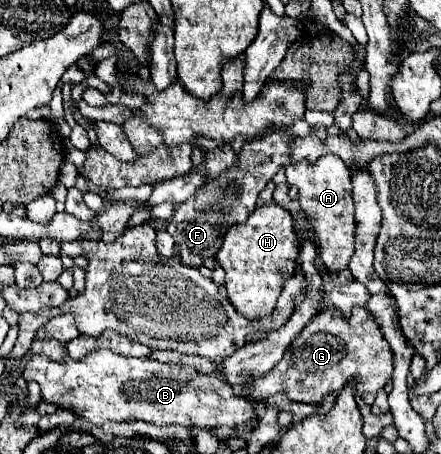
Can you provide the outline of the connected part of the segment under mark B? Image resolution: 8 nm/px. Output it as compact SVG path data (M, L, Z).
M95 350L95 354L85 356L83 360L71 360L65 358L63 362L55 362L47 358L45 354L33 354L25 368L23 378L29 382L37 382L41 386L41 398L49 404L55 404L59 408L71 410L75 416L89 420L95 426L101 426L105 422L129 422L129 420L143 420L153 422L157 426L187 426L187 428L203 428L211 430L217 426L239 426L247 424L255 418L255 408L237 396L231 386L227 386L221 378L215 374L199 374L191 366L181 364L161 364L149 358L123 358L119 354L113 354L111 350Z

